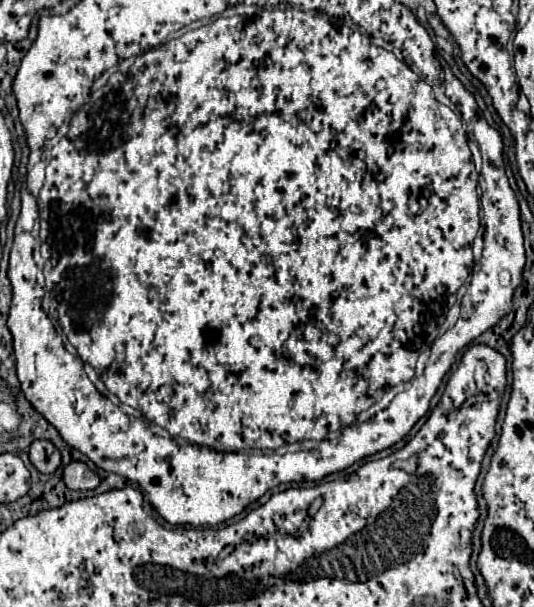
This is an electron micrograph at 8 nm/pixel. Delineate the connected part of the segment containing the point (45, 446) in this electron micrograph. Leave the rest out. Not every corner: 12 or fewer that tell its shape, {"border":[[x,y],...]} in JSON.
{"border":[[50,440],[30,444],[30,462],[42,474],[60,466],[60,452]]}

